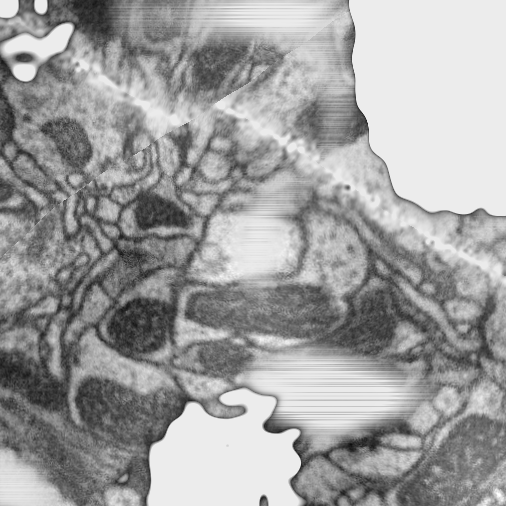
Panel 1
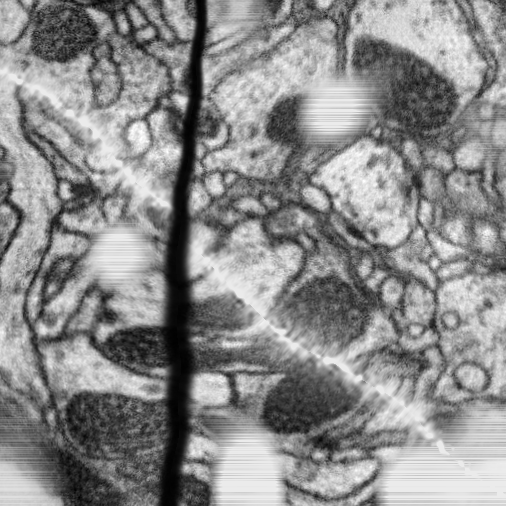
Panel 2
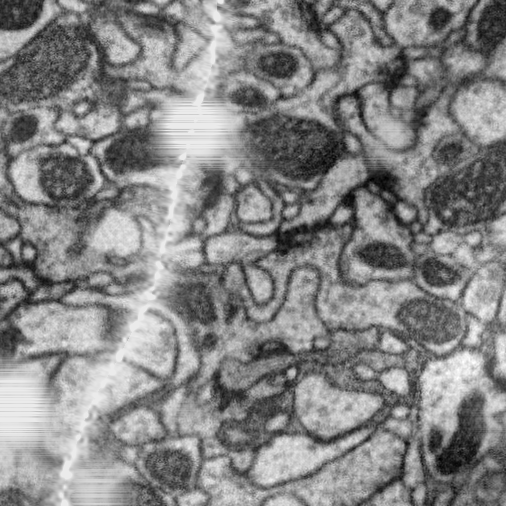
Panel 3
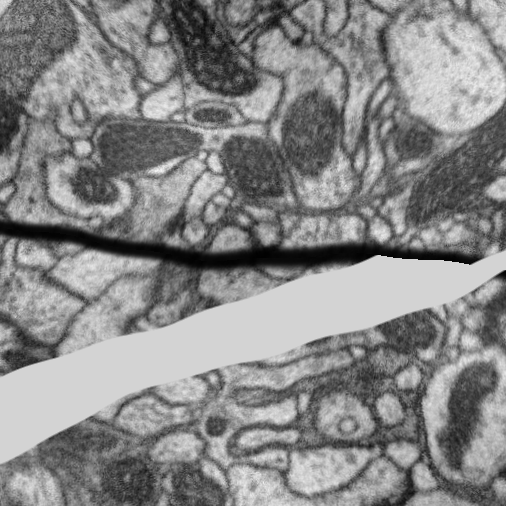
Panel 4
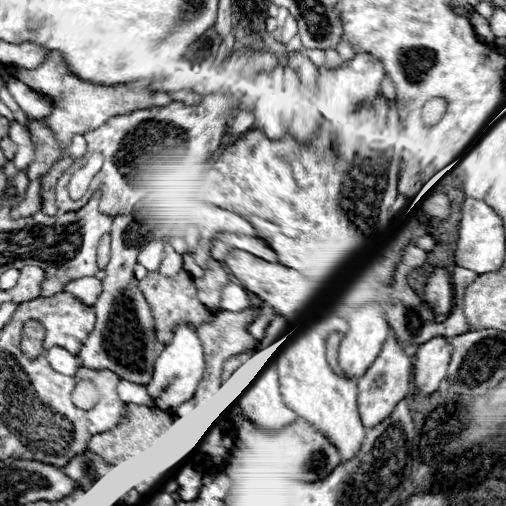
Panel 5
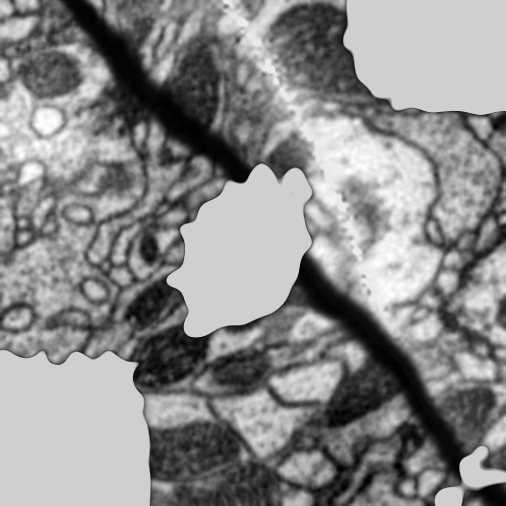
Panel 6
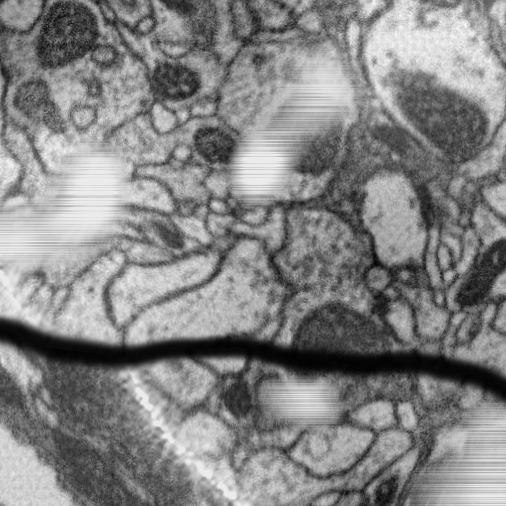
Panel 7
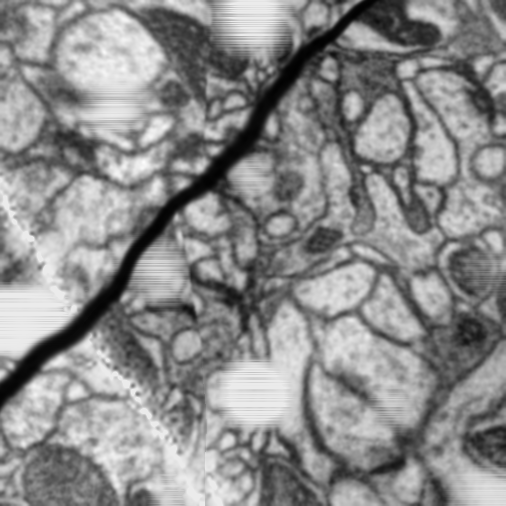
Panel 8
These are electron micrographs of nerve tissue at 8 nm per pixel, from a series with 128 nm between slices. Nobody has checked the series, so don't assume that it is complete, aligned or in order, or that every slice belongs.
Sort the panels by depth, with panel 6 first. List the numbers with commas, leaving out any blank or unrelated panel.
6, 1, 2, 7, 5, 4, 8, 3

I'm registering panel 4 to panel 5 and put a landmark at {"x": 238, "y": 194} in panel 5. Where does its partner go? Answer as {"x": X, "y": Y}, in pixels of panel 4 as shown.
{"x": 304, "y": 235}

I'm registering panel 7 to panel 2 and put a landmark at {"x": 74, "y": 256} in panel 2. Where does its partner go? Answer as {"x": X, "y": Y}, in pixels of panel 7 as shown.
{"x": 40, "y": 272}

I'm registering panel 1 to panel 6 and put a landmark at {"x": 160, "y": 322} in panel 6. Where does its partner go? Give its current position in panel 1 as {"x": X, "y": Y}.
{"x": 142, "y": 291}

